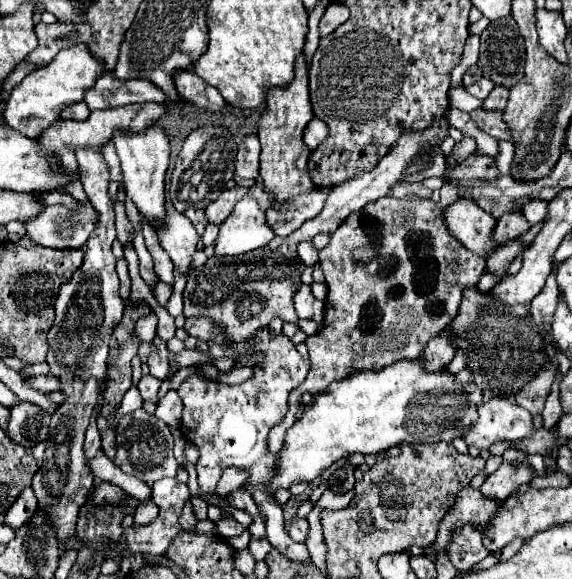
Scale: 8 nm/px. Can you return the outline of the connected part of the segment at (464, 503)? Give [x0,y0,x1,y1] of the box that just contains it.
[433,487,497,551]

